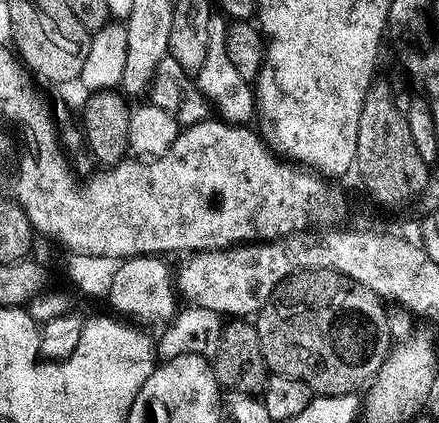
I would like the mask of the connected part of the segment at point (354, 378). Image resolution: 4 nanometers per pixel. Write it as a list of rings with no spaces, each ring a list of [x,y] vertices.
[[[326,267],[315,271],[299,269],[279,283],[269,301],[257,312],[256,328],[260,353],[269,370],[275,375],[302,379],[315,396],[352,395],[365,388],[381,369],[392,346],[388,307],[382,296],[360,281],[349,279],[338,271],[329,271]]]

